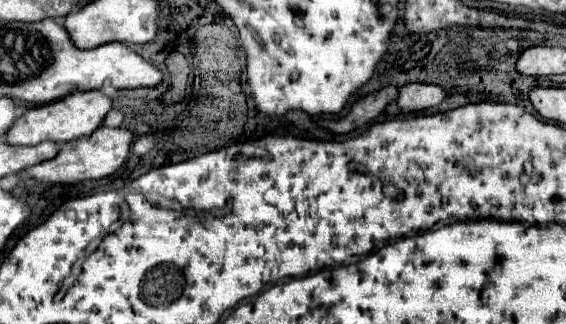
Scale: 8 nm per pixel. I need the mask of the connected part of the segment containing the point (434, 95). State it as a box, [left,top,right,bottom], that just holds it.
[397,84,447,112]

